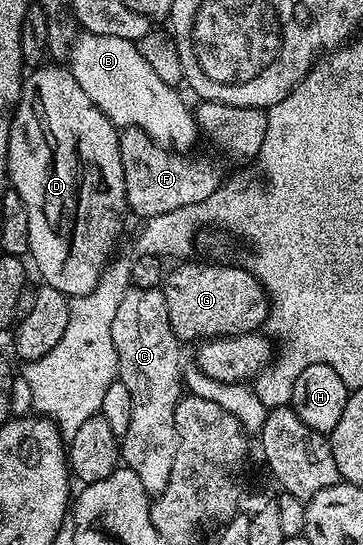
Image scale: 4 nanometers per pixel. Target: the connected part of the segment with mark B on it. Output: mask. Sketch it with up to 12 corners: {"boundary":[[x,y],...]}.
{"boundary":[[80,33],[69,69],[117,128],[159,146],[201,131],[138,45]]}

